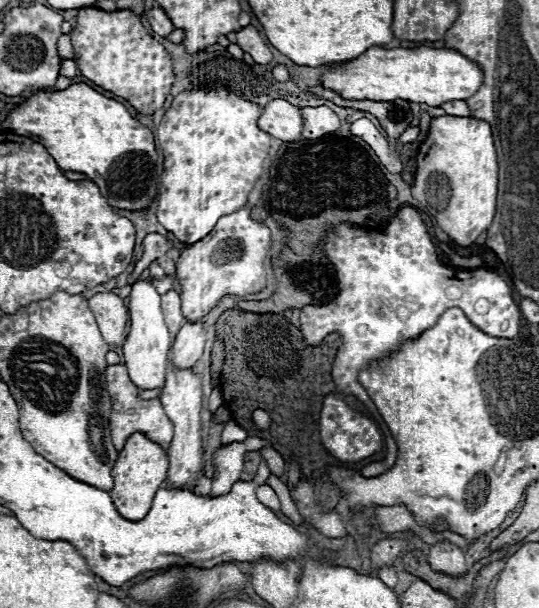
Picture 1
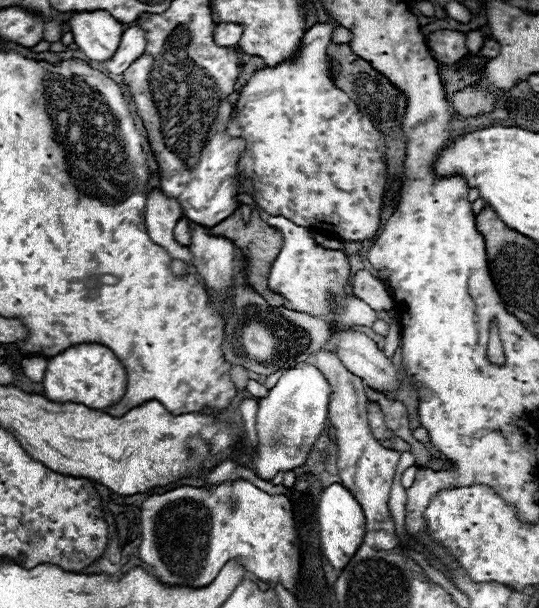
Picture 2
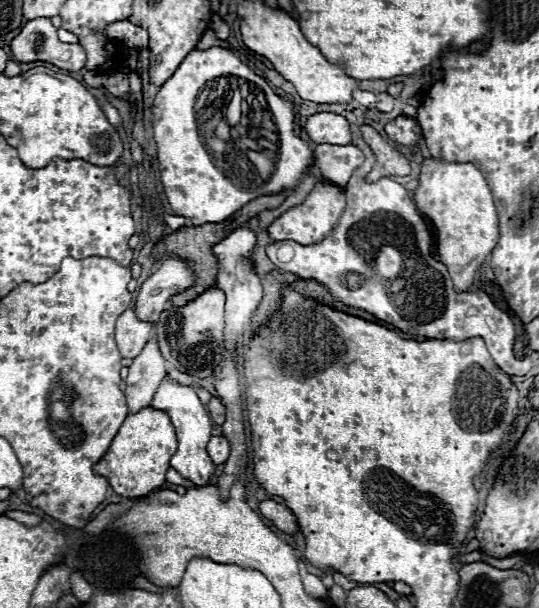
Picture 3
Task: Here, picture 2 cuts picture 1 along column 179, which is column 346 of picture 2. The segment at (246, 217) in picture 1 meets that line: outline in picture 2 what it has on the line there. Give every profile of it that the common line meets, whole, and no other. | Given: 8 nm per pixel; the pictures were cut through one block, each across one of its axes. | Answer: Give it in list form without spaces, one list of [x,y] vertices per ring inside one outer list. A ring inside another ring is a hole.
[[[266,216],[266,224],[280,230],[284,236],[282,250],[278,258],[274,260],[268,276],[268,288],[276,294],[282,294],[292,310],[310,314],[310,316],[322,316],[328,314],[328,302],[326,296],[330,292],[344,294],[350,278],[350,264],[342,250],[326,250],[318,246],[312,238],[312,232],[292,224],[288,218],[282,216]]]

